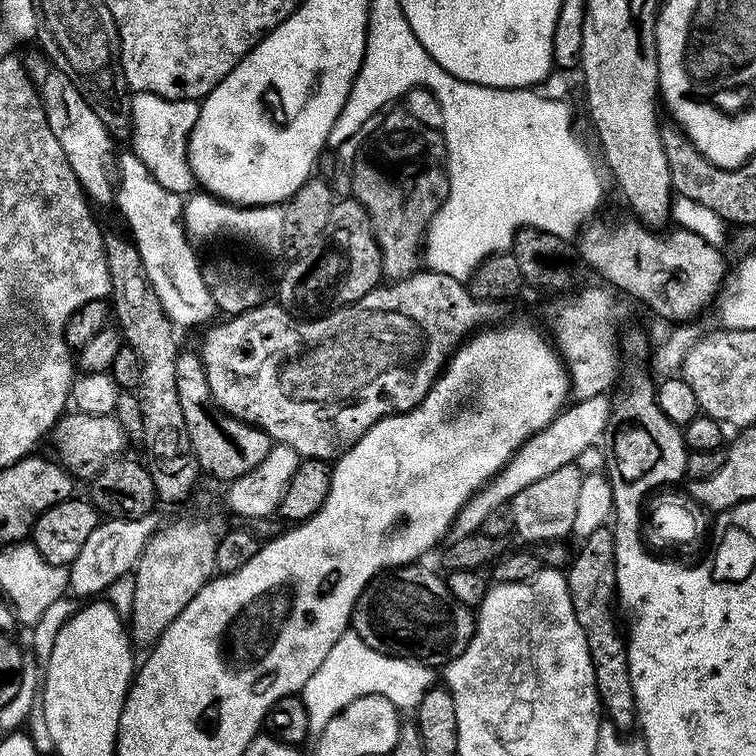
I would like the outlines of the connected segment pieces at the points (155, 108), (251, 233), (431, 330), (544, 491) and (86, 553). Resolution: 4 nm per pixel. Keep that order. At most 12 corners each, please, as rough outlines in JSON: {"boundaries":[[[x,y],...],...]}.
{"boundaries":[[[132,92],[131,151],[158,186],[197,187],[195,100]],[[200,190],[184,200],[193,241],[233,236],[281,251],[283,207],[237,206]],[[417,270],[209,327],[212,401],[335,461],[493,321]],[[566,464],[510,501],[515,535],[563,541],[584,476]],[[99,521],[68,566],[69,593],[92,598],[131,573],[160,522]]]}

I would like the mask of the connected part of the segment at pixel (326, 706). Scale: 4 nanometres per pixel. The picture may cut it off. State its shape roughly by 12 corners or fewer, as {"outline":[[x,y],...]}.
{"outline":[[344,632],[310,674],[318,734],[350,702],[378,694],[415,710],[433,669]]}

